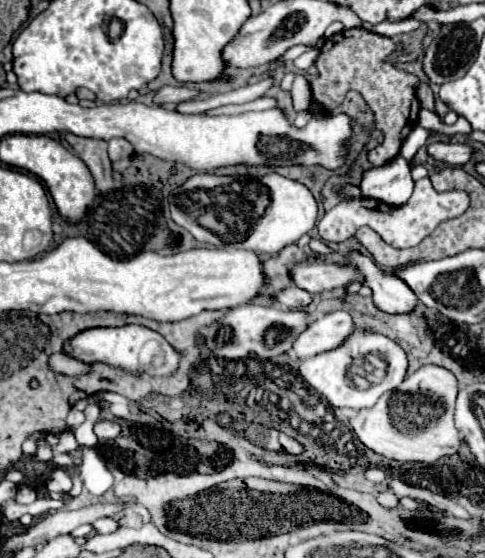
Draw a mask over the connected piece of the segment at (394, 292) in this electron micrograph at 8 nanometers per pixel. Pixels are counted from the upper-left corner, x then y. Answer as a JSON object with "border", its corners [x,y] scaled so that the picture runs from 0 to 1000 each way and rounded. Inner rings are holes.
{"border":[[[718,450],[718,471],[738,482],[751,507],[767,518],[779,554],[796,561],[845,561],[862,547],[854,522],[825,496],[812,496],[812,489],[800,489],[775,475],[767,461],[738,450]]]}

